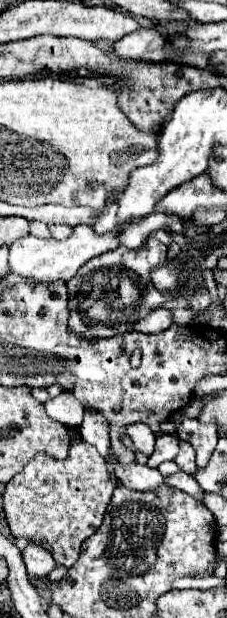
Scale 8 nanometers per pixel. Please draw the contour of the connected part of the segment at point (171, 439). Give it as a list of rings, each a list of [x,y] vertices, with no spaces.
[[[164,434],[156,438],[155,449],[149,457],[147,465],[150,468],[158,467],[164,461],[170,461],[176,457],[179,451],[179,438],[172,434]]]

